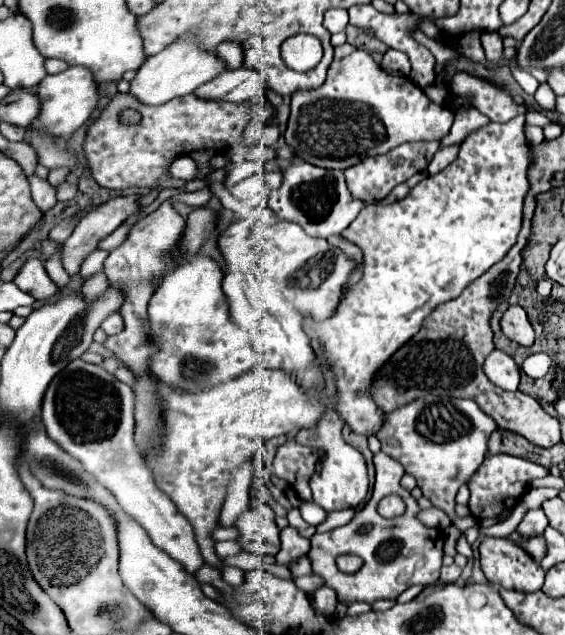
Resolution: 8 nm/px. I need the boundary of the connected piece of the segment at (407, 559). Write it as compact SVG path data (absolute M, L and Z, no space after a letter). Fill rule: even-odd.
M383 452L373 456L373 464L377 472L373 494L371 494L371 500L363 506L363 510L359 510L349 524L335 528L327 534L317 532L311 536L309 558L313 562L313 572L323 576L325 584L337 590L339 602L345 602L345 604L351 604L357 600L373 604L375 600L381 600L381 598L397 598L401 592L405 592L413 584L429 586L439 580L439 568L443 560L443 536L433 536L433 532L417 518L417 514L421 512L417 500L411 496L411 492L407 492L399 484L401 476L405 474L403 466ZM387 494L399 494L405 500L407 510L403 516L385 520L377 514L377 502ZM363 524L373 524L373 530L369 534L357 534ZM341 554L361 556L365 560L363 568L355 574L339 572L335 566L335 558Z

